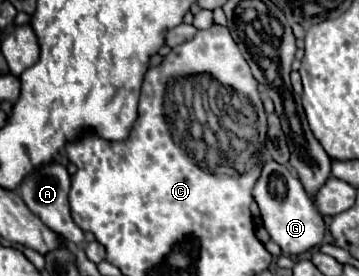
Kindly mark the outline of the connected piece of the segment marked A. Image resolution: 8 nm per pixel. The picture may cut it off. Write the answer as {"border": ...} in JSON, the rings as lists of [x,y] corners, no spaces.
{"border":[[[53,163],[53,165],[45,165],[37,173],[29,175],[23,181],[23,185],[19,187],[19,195],[25,201],[25,205],[31,209],[31,213],[37,215],[51,231],[59,233],[61,237],[67,237],[67,241],[71,241],[71,243],[83,243],[85,233],[81,231],[81,227],[75,225],[75,221],[71,217],[69,187],[71,187],[71,177],[69,177],[67,169],[63,165],[59,165],[59,163]]]}

